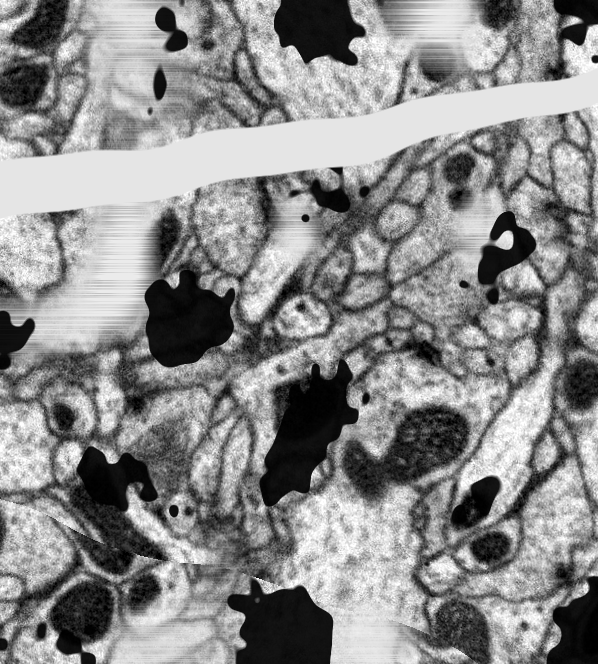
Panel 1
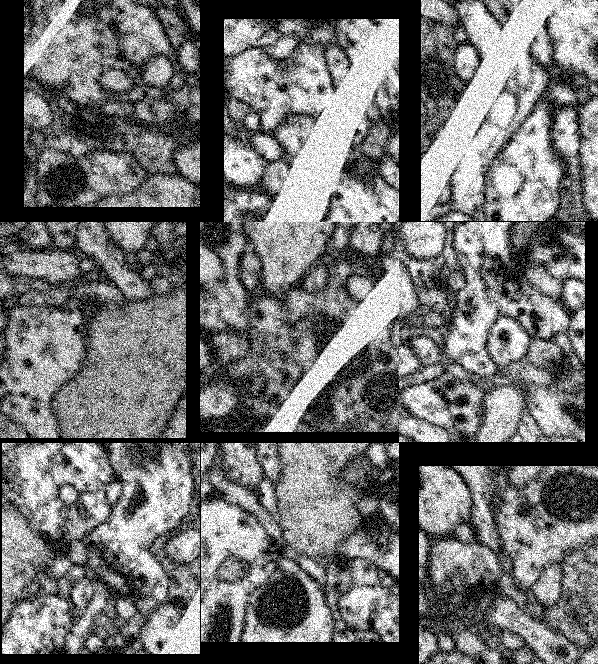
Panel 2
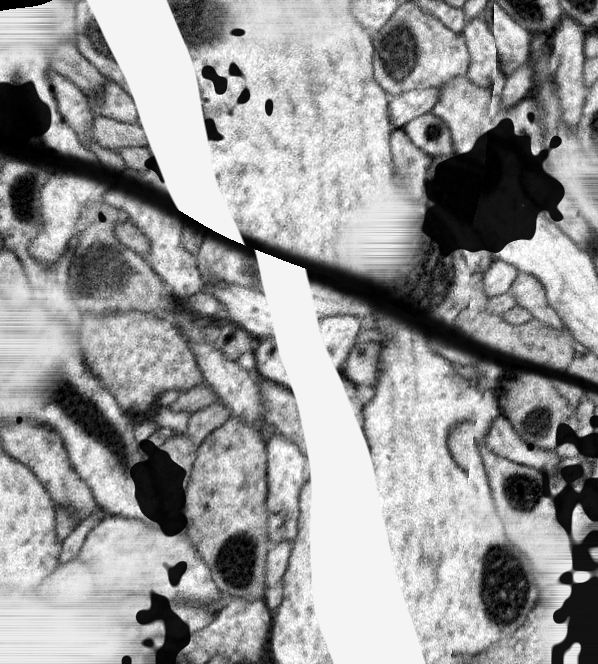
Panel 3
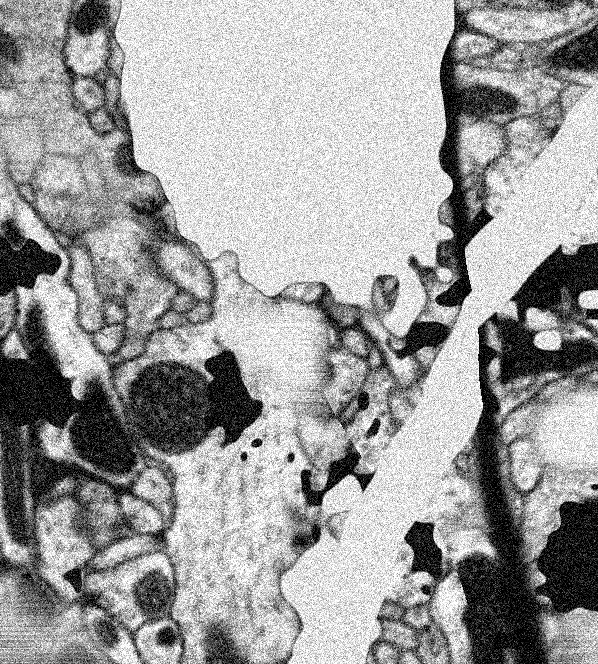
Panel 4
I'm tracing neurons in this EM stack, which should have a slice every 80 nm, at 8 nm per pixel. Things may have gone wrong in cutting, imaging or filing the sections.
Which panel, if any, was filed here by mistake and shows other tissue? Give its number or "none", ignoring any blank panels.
2

